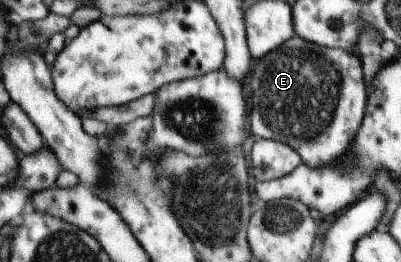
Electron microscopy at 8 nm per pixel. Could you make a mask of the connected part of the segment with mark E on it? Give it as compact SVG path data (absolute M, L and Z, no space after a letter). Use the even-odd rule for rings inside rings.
M293 35L279 48L275 48L273 53L269 53L269 57L265 57L265 61L257 61L253 65L251 71L251 79L249 79L249 89L251 89L251 111L249 111L249 131L257 137L266 140L275 140L284 142L285 145L292 146L294 150L303 158L304 162L312 168L320 165L334 165L336 157L339 157L353 137L357 127L360 127L361 117L363 117L363 107L365 107L365 84L361 75L361 61L357 59L358 55L353 55L349 51L343 51L341 48L325 48L318 46L313 42L306 42L303 38Z

